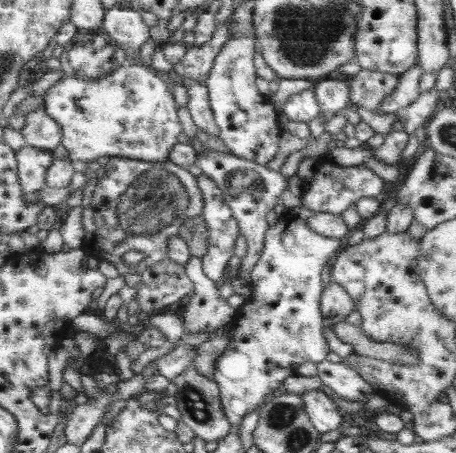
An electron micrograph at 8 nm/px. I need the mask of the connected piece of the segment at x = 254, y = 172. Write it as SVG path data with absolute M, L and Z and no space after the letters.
M212 149L203 150L198 155L198 167L203 173L216 179L222 189L226 203L232 207L236 219L240 223L241 234L247 239L248 255L243 259L243 272L252 273L261 261L266 247L267 233L270 230L268 215L282 201L282 193L290 187L290 178L284 173L268 169L257 161L227 154Z

